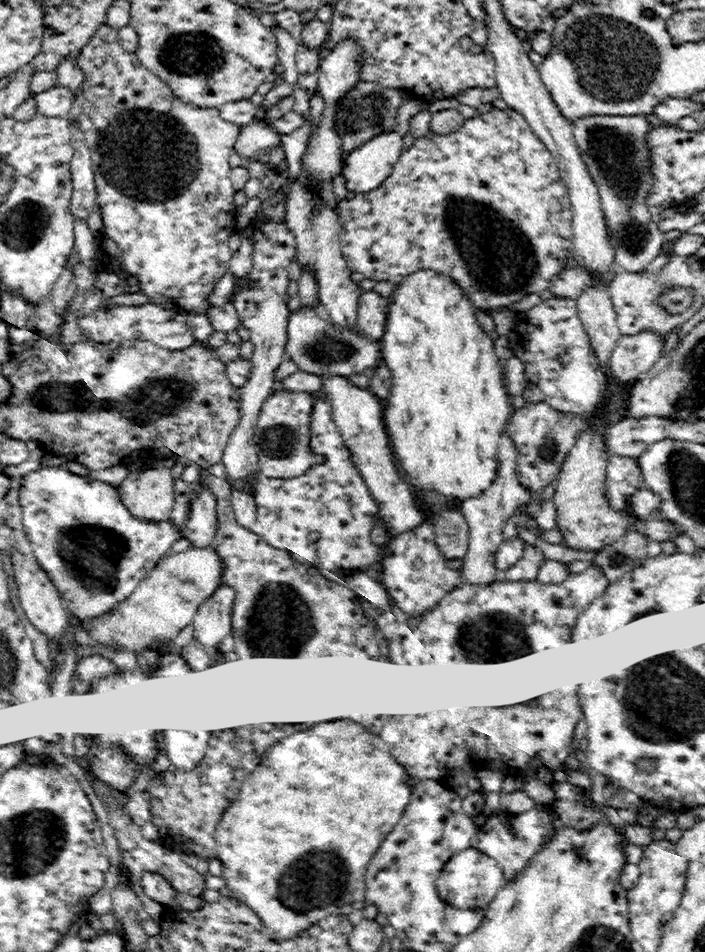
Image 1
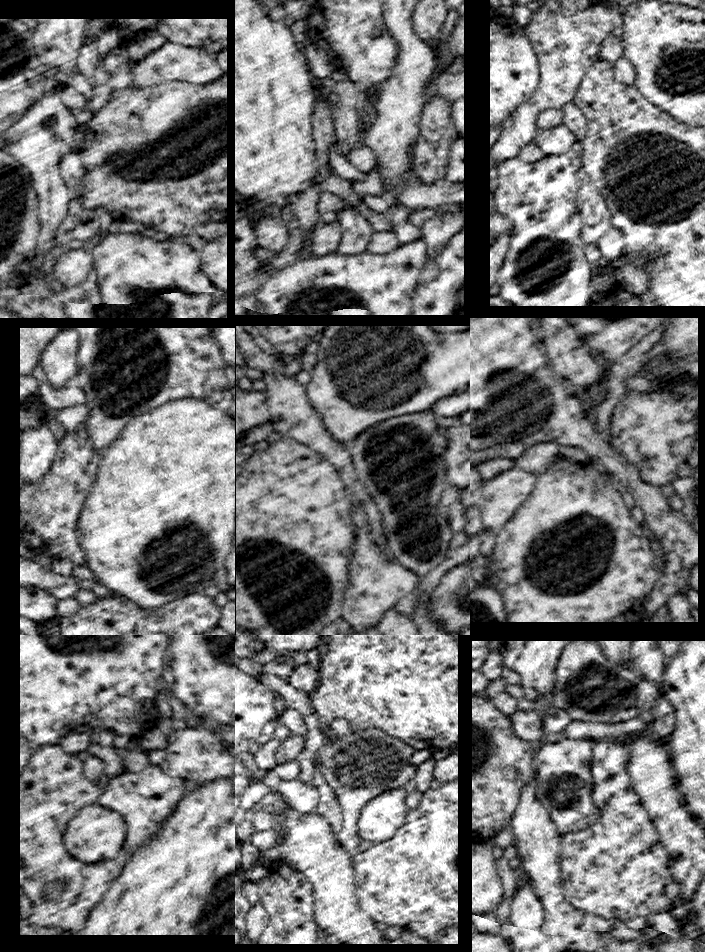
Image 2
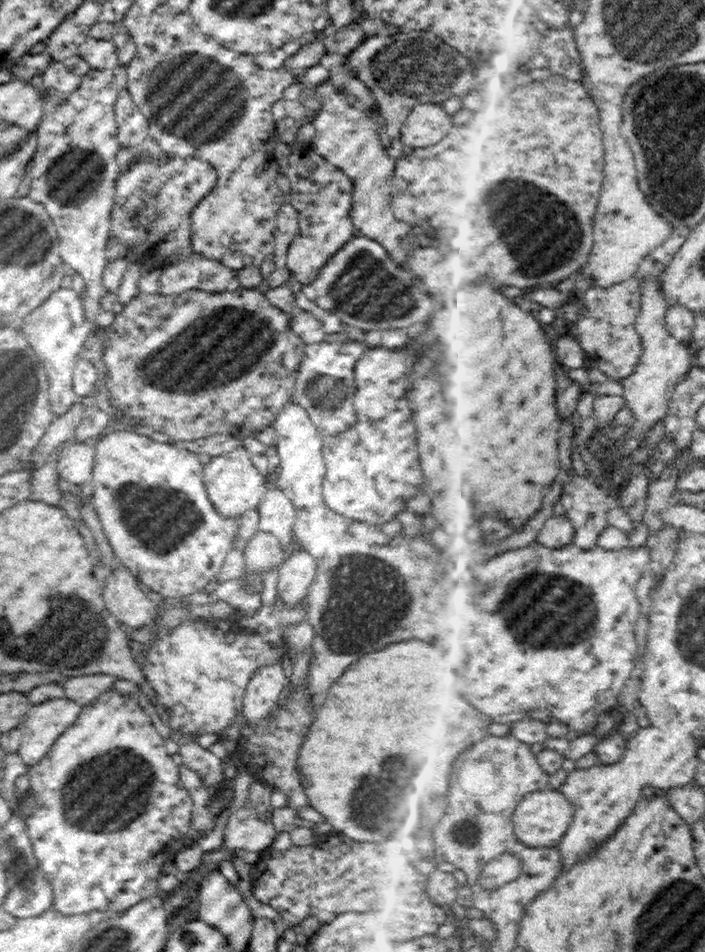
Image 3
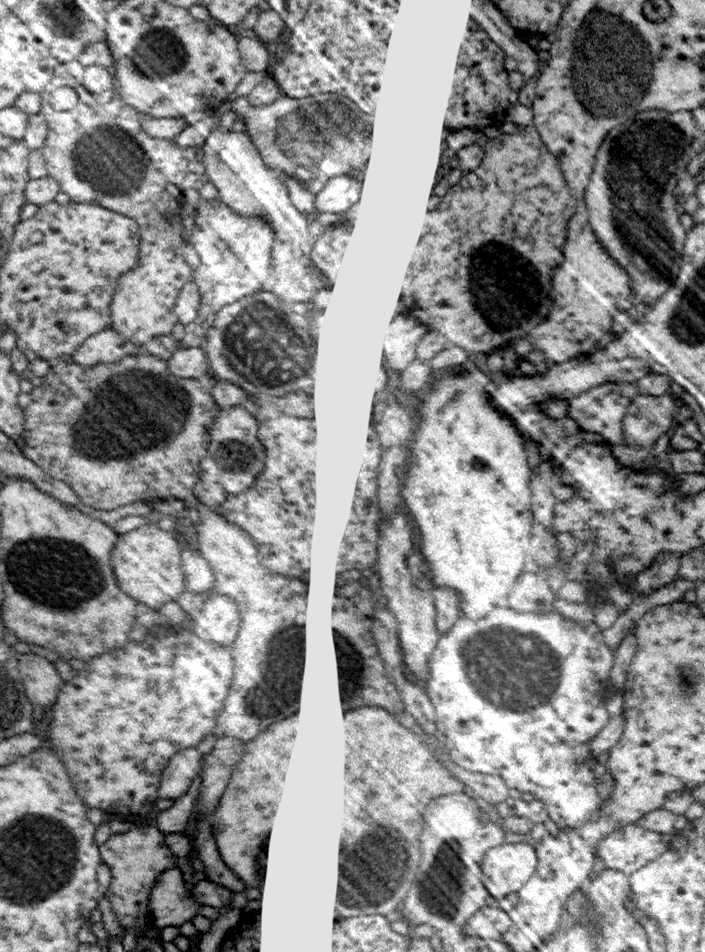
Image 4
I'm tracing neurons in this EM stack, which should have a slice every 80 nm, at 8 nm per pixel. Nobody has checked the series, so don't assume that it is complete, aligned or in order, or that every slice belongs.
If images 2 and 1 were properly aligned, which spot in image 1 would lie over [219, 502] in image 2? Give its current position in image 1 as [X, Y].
[362, 825]

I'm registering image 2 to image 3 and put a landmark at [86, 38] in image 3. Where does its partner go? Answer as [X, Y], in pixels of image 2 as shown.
[538, 129]

